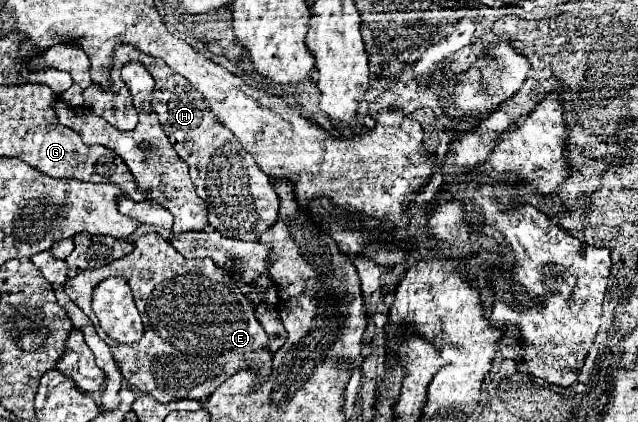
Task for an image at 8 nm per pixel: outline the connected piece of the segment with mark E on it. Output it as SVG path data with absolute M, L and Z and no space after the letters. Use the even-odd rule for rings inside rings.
M147 233L135 241L133 253L117 259L99 269L85 269L77 277L67 279L65 283L67 297L93 321L97 335L111 347L111 353L125 377L127 385L135 391L153 395L159 403L179 401L179 399L195 399L205 403L209 395L233 373L241 369L259 369L261 377L267 379L271 371L271 353L267 347L267 333L255 319L255 305L241 293L237 283L229 279L211 259L187 259L175 251L175 247L161 239L157 233ZM113 275L127 277L134 296L135 305L141 315L145 335L139 343L121 345L115 343L101 331L99 321L91 311L91 289L99 283L99 279L107 279Z

